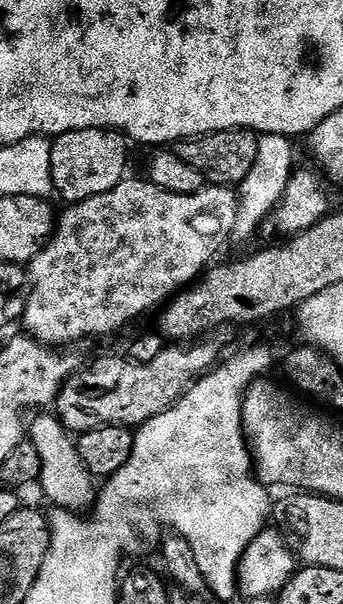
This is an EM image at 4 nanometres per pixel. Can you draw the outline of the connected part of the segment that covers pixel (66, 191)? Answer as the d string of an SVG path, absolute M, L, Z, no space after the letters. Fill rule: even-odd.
M85 128L53 137L51 174L57 198L72 205L96 198L96 194L108 194L108 190L127 179L126 163L130 160L130 152L126 144L127 137L112 128Z

